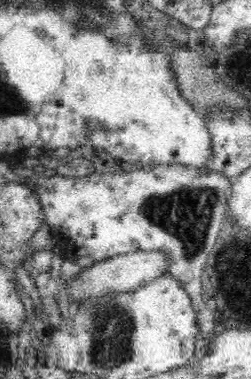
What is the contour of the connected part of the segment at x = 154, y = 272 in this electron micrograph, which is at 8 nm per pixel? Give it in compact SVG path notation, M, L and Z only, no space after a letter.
M168 249L137 250L121 254L105 261L88 262L86 270L68 281L69 298L84 298L86 295L100 295L106 291L133 291L147 282L166 274L174 264L173 254Z

